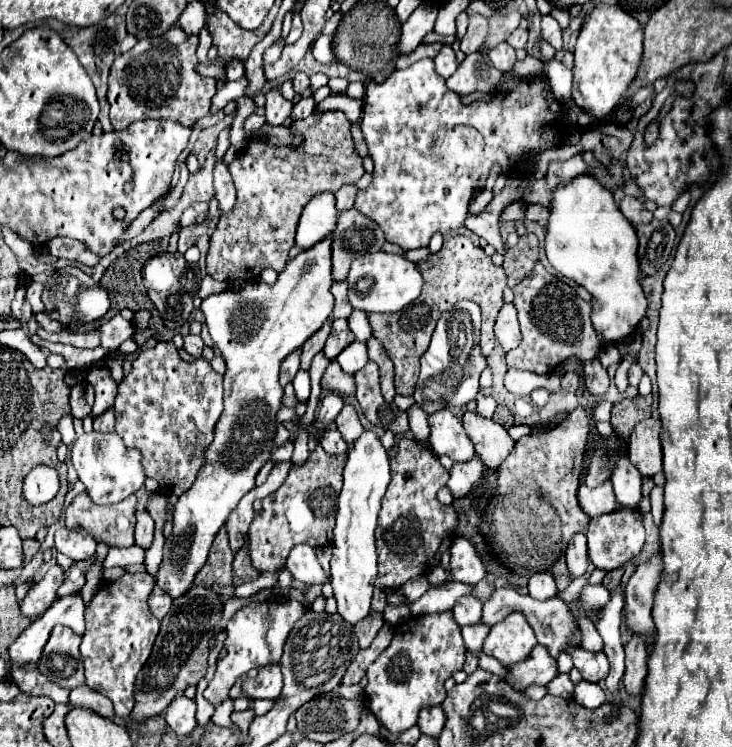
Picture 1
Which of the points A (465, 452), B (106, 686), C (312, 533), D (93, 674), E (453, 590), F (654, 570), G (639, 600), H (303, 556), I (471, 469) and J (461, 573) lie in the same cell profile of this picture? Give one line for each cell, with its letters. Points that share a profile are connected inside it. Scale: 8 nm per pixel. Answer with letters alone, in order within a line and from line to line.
A
B D
C
E
F G
H
I
J

